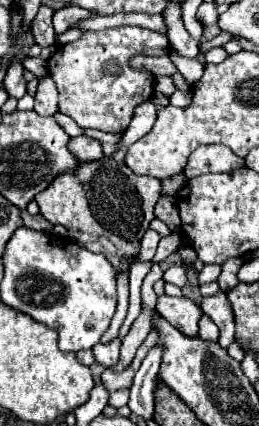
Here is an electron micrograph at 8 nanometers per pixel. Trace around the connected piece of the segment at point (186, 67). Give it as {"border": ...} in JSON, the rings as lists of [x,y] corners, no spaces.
{"border":[[[174,51],[170,53],[174,65],[178,67],[178,71],[184,75],[184,79],[188,81],[188,85],[194,85],[204,71],[204,65],[198,59],[182,59],[182,57],[174,57]]]}

